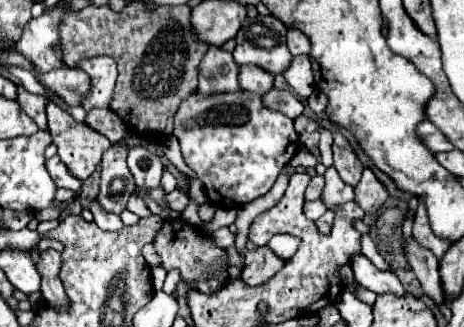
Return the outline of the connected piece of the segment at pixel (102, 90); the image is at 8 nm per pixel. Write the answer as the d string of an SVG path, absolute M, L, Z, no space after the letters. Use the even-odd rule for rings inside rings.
M97 56L97 58L83 60L83 64L77 64L77 68L87 72L89 78L91 78L89 96L83 96L81 106L85 110L91 110L91 108L97 108L97 106L109 108L113 88L115 88L115 80L117 80L115 60L109 58L109 56Z

